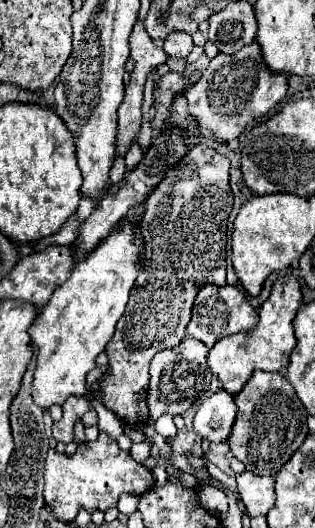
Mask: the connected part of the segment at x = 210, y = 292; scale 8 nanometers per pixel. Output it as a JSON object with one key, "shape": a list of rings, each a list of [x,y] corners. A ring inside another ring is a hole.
{"shape":[[[203,284],[195,296],[193,302],[193,312],[191,312],[191,322],[187,324],[187,334],[201,340],[209,348],[223,336],[237,334],[237,332],[247,332],[255,328],[259,322],[259,316],[255,308],[249,304],[245,294],[237,286],[215,286],[215,284]]]}

